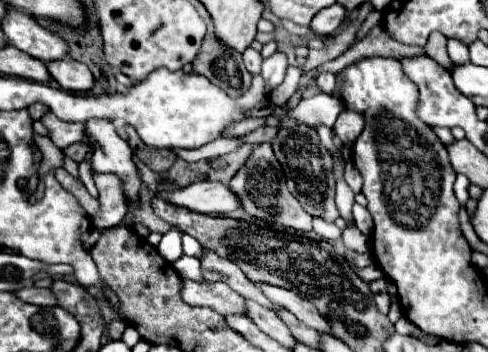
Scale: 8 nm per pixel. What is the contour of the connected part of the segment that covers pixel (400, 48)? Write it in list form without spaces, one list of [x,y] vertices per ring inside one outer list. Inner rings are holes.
[[[378,22],[362,40],[358,40],[354,46],[350,46],[348,52],[344,52],[342,56],[338,56],[336,60],[332,62],[324,62],[322,66],[310,70],[310,72],[304,72],[302,74],[302,80],[300,80],[300,88],[298,92],[284,104],[284,108],[294,108],[298,106],[298,102],[302,100],[302,94],[304,90],[308,88],[310,80],[316,78],[318,74],[322,72],[340,72],[344,70],[346,66],[350,66],[352,62],[360,60],[360,58],[372,58],[372,56],[384,56],[384,58],[400,58],[400,56],[418,56],[418,54],[424,54],[424,48],[418,48],[418,46],[404,46],[404,44],[398,44],[398,40],[390,40],[390,36],[386,36],[386,28],[382,28],[382,22]]]

